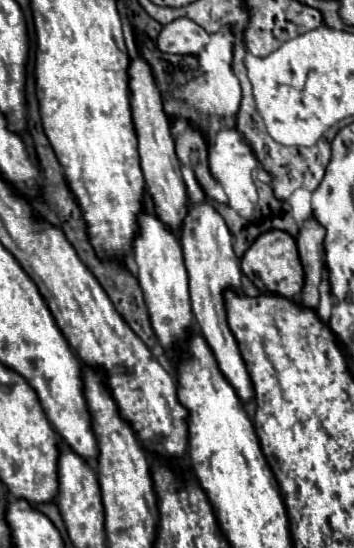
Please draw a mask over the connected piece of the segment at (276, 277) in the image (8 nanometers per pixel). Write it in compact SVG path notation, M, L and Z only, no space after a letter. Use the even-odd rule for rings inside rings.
M267 231L255 239L241 259L241 271L259 289L259 293L281 295L293 299L303 287L303 267L299 261L295 239L285 231ZM301 283L301 285L299 285Z

